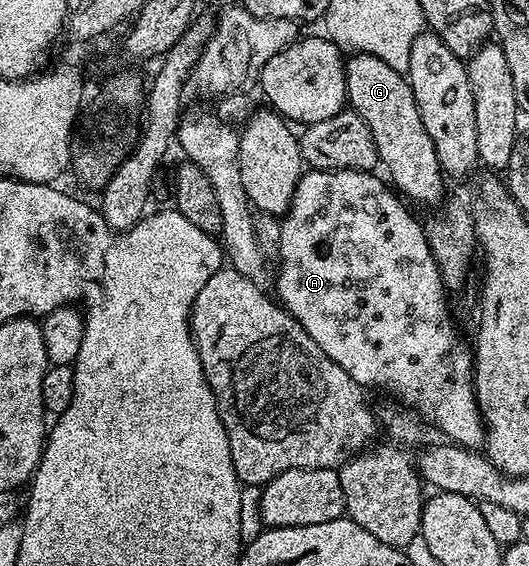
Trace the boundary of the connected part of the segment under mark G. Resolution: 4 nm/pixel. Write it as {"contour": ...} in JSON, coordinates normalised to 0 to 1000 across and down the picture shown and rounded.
{"contour":[[[698,94],[664,95],[656,102],[650,133],[658,138],[656,184],[664,198],[692,210],[699,239],[707,239],[707,260],[718,276],[716,290],[722,299],[726,292],[733,304],[732,318],[773,357],[830,364],[841,353],[843,307],[832,295],[828,267],[820,267],[820,246],[813,246],[813,237],[798,219],[798,203],[790,196],[790,182],[769,134],[758,124],[737,118],[737,111],[722,111],[722,104]]]}

